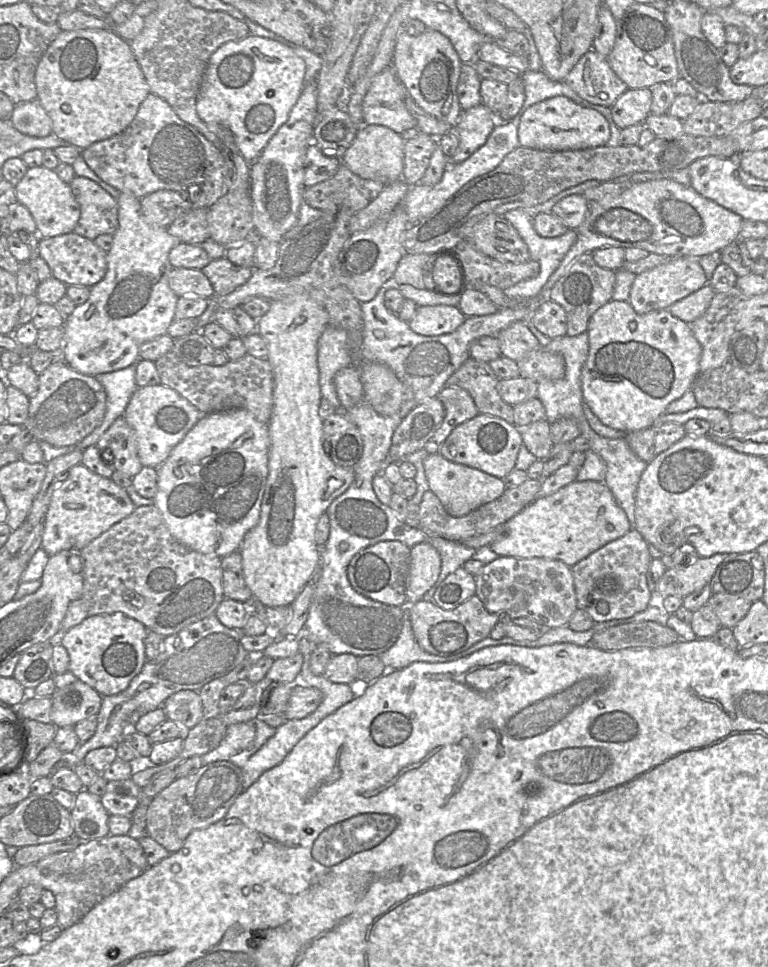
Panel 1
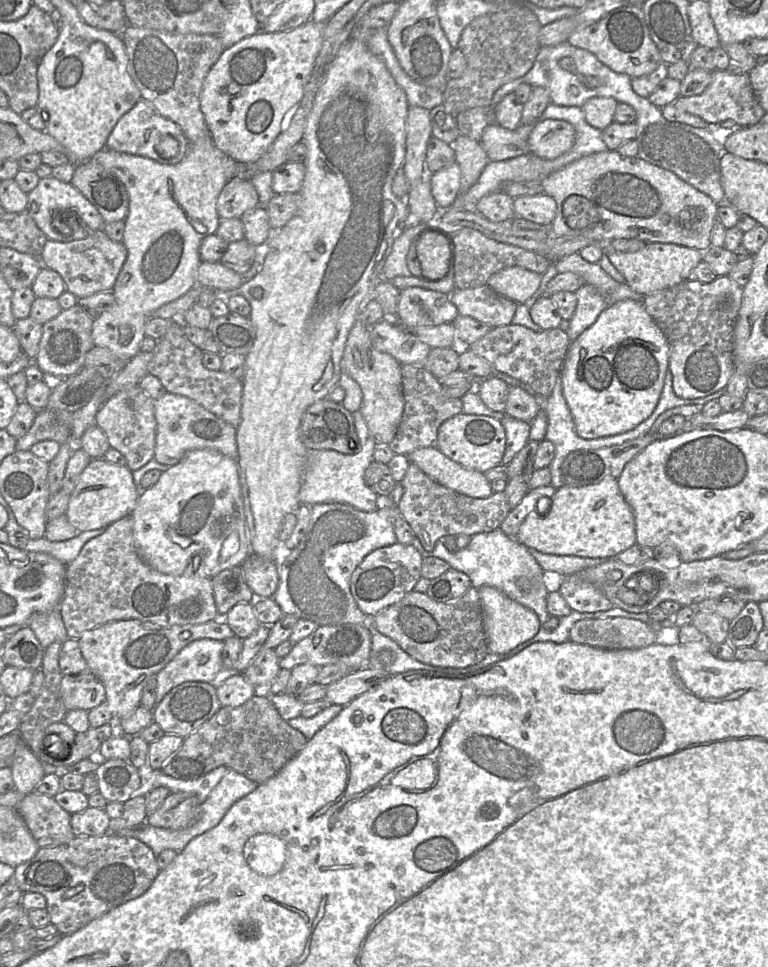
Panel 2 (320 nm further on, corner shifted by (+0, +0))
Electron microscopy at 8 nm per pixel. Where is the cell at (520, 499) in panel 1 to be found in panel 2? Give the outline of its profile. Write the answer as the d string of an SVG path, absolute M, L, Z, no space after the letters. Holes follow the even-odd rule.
M413 463L409 464L400 484L403 494L396 512L409 524L427 551L432 551L435 543L448 535L473 536L496 530L511 511L504 492L492 493L485 499L469 497L435 482Z

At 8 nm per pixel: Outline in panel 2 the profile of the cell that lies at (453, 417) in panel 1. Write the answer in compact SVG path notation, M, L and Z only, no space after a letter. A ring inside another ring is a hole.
M401 365L404 409L400 424L392 441L388 444L394 454L409 456L421 448L435 448L438 444L438 428L449 418L462 413L460 398L444 396L444 387L423 366Z

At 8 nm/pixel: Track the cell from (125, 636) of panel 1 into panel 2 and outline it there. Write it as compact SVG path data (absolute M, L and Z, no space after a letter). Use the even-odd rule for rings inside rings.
M218 613L214 620L195 625L168 627L137 619L107 622L83 632L78 642L88 670L105 686L105 702L116 722L141 705L143 688L149 678L156 676L186 645L198 639L225 641L232 636L225 615Z

